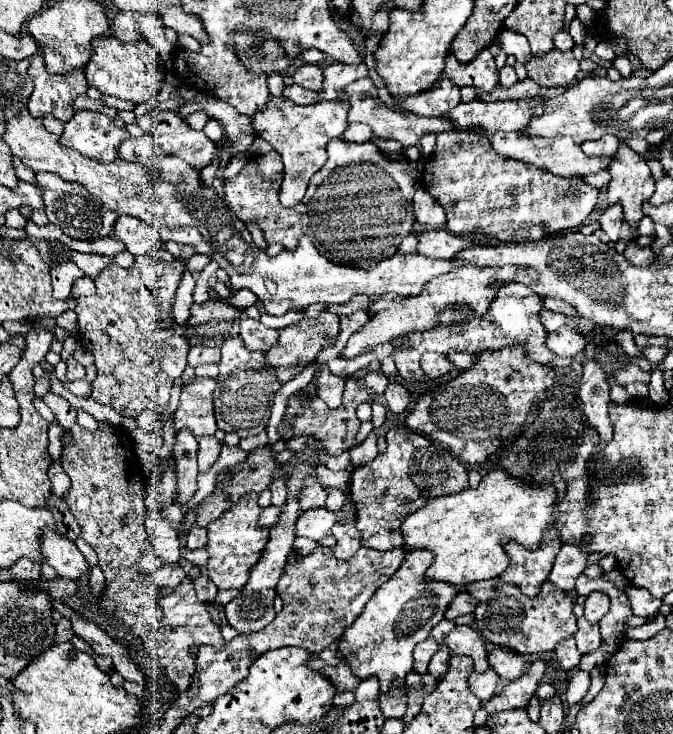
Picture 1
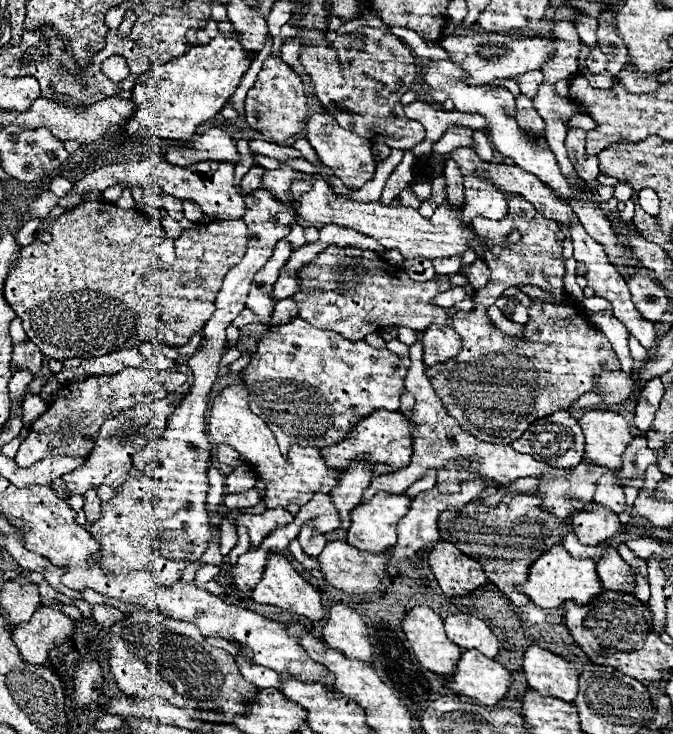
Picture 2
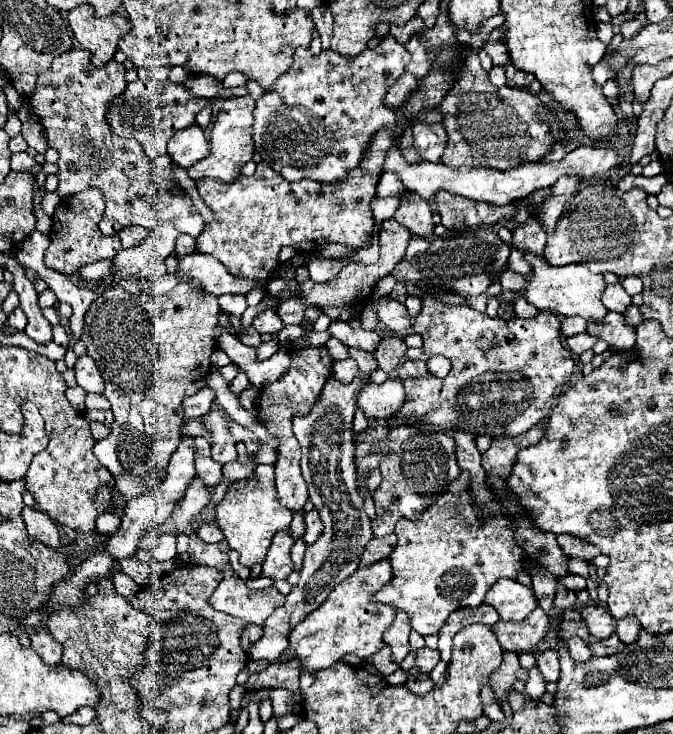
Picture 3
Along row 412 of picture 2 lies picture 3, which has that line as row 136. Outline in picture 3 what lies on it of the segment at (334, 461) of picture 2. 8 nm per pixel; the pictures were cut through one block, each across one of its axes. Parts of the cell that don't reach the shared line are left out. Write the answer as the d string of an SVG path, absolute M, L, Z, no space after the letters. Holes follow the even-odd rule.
M430 70L416 86L416 92L410 94L404 106L396 110L396 126L384 128L370 138L362 164L352 168L342 182L288 182L266 162L258 162L254 176L238 176L234 182L212 178L196 182L204 204L214 212L214 220L206 224L196 242L196 250L218 258L228 272L238 278L266 280L276 270L278 252L284 246L294 248L298 254L314 254L330 242L346 244L354 250L362 248L374 228L370 202L376 196L376 184L388 150L398 142L408 124L416 124L422 114L440 106L448 90L458 80L454 76L458 76L456 70Z

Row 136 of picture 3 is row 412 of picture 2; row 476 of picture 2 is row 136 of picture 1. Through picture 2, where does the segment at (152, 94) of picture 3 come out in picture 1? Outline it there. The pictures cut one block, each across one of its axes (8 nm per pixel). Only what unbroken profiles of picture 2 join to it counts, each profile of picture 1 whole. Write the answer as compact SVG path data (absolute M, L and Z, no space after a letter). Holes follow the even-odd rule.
M82 110L66 122L60 144L74 148L92 160L114 162L118 154L118 144L126 136L126 130L118 130L112 118L100 112Z

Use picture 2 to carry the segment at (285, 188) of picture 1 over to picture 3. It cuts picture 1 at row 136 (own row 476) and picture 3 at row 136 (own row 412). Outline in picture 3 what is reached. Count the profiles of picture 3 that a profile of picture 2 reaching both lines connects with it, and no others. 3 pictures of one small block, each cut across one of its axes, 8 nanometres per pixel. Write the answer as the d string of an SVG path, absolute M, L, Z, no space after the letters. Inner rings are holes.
M250 96L226 98L220 104L220 110L214 118L214 126L210 132L210 154L188 170L188 176L194 182L198 182L202 178L218 178L218 180L230 182L230 180L236 180L240 176L240 170L244 168L244 164L250 162L254 156L252 110L254 110L254 100Z

